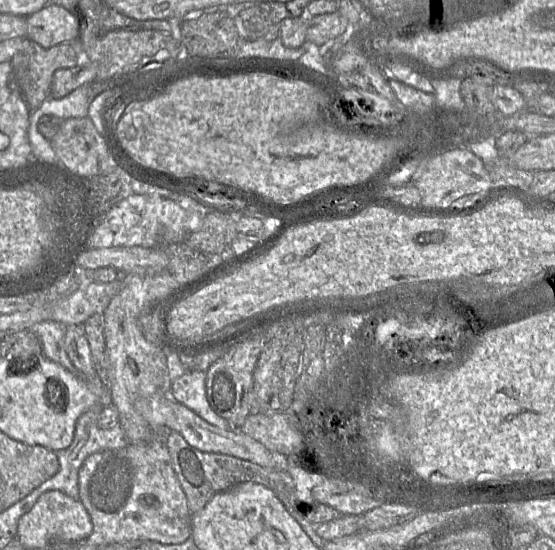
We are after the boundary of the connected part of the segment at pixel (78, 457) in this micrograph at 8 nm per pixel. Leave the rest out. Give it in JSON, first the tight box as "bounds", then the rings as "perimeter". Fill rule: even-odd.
{"bounds":[38,408,129,499],"perimeter":[[[90,408],[78,418],[75,426],[74,438],[70,446],[62,450],[54,451],[60,466],[58,472],[38,487],[43,487],[43,489],[53,488],[54,490],[61,491],[72,498],[78,499],[79,471],[85,459],[96,452],[103,450],[118,450],[129,445],[129,440],[125,431],[121,433],[113,433],[114,428],[101,429],[98,427],[97,421],[100,409],[101,408]]]}

